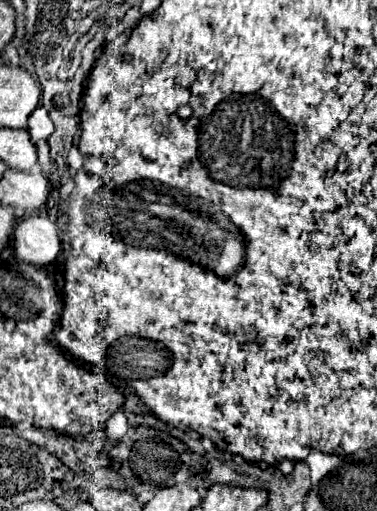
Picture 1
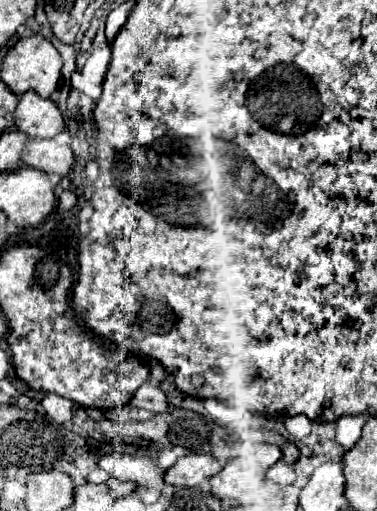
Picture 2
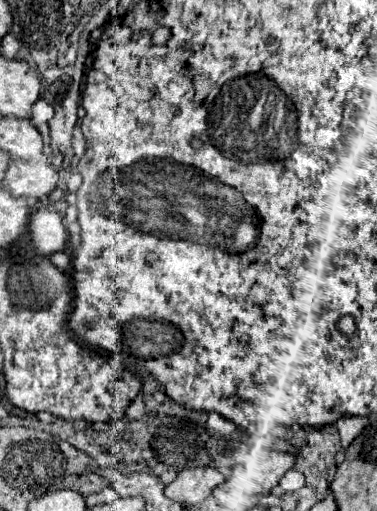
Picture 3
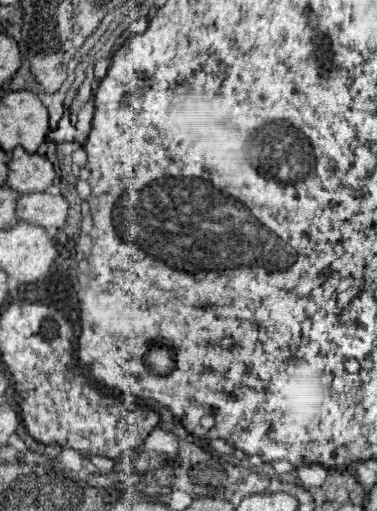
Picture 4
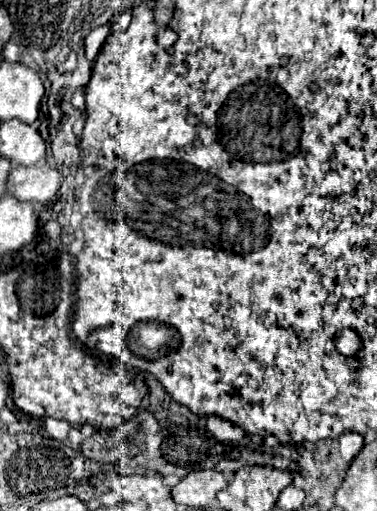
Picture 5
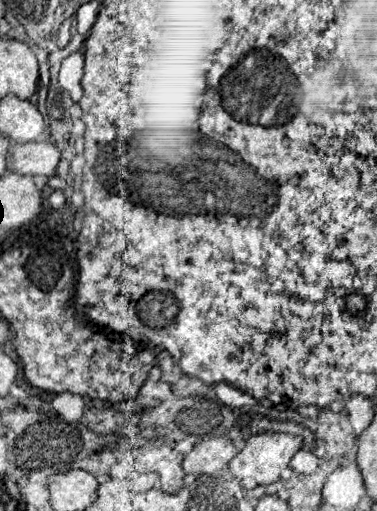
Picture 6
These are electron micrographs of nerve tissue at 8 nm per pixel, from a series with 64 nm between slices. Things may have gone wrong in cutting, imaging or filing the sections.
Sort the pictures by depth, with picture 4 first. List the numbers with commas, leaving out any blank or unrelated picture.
4, 2, 6, 5, 3, 1

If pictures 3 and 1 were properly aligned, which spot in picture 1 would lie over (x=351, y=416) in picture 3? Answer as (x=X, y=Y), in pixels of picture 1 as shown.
(x=325, y=456)

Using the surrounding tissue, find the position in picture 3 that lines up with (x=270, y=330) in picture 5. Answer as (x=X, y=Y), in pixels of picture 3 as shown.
(x=265, y=327)

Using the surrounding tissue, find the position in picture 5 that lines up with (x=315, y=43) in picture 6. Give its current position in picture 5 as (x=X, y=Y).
(x=319, y=79)

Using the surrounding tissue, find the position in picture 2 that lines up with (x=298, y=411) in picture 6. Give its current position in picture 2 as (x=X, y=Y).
(x=283, y=422)

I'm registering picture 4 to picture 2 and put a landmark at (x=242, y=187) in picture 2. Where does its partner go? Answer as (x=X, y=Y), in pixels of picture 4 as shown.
(x=241, y=240)

